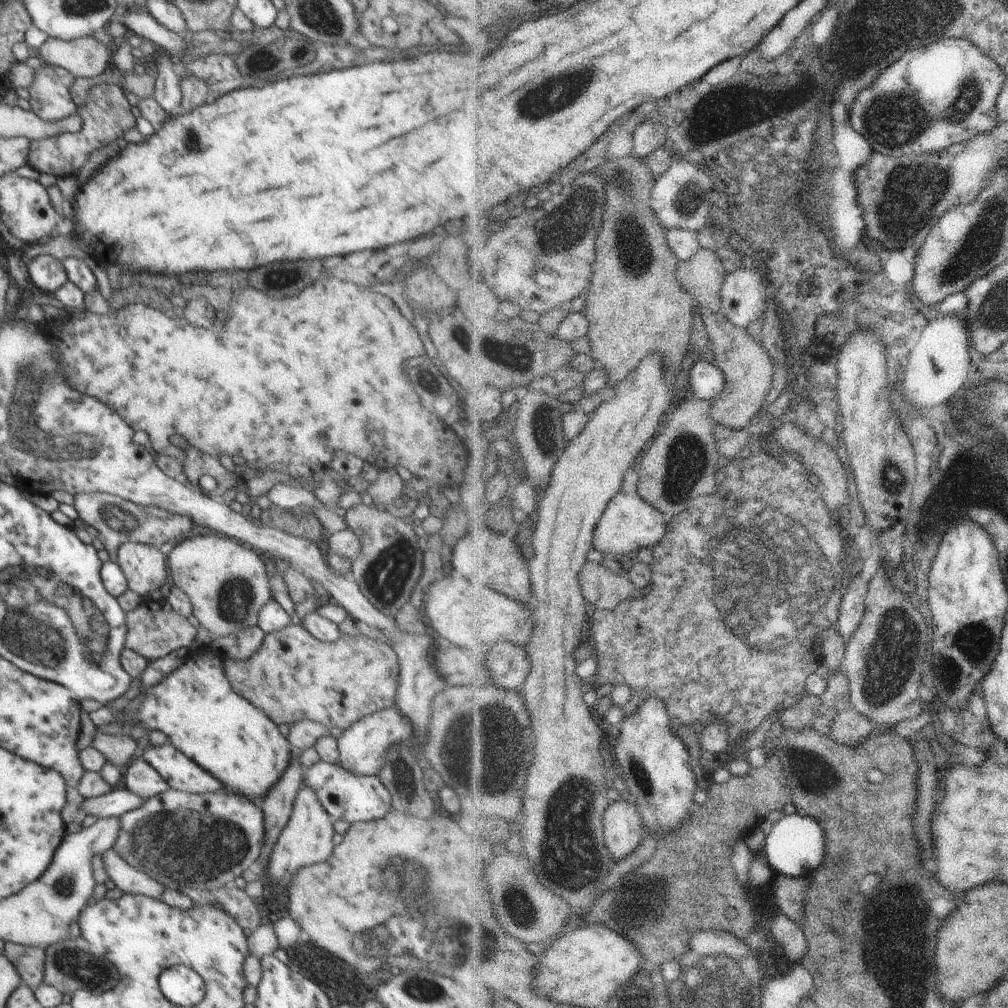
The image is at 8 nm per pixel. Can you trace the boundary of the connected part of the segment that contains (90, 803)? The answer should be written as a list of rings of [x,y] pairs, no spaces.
[[[116,788],[108,794],[102,794],[96,798],[90,797],[90,800],[87,800],[86,797],[86,810],[88,810],[88,815],[94,814],[98,818],[104,816],[119,817],[130,810],[140,808],[144,802],[146,802],[146,798],[134,794],[126,788]]]

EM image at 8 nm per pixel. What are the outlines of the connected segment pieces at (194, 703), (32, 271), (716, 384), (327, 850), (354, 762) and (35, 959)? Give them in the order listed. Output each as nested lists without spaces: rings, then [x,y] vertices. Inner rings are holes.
[[[218,650],[204,654],[189,652],[189,655],[182,666],[166,676],[160,684],[150,686],[144,692],[144,700],[132,720],[132,725],[138,726],[140,722],[146,730],[160,730],[162,734],[166,734],[170,743],[184,753],[184,756],[192,758],[198,766],[212,772],[218,780],[230,786],[234,794],[240,792],[238,796],[244,794],[244,798],[248,798],[250,802],[258,803],[284,776],[288,764],[292,762],[294,748],[265,711],[258,710],[253,702],[244,700],[232,690],[232,684],[226,680],[222,668],[224,660]]]
[[[40,255],[27,261],[29,282],[32,288],[55,294],[66,282],[64,267],[60,261],[50,255]]]
[[[700,361],[690,370],[689,380],[698,399],[713,401],[728,386],[725,370],[712,362]]]
[[[300,784],[300,789],[293,804],[293,811],[284,826],[284,830],[280,832],[280,838],[274,846],[274,852],[268,860],[268,878],[274,886],[274,892],[276,896],[282,893],[282,888],[288,885],[290,878],[300,871],[301,868],[312,866],[312,864],[318,864],[318,862],[324,862],[328,860],[333,852],[334,842],[332,842],[332,836],[334,836],[334,820],[330,814],[326,812],[326,808],[320,804],[318,796],[314,794],[314,788],[310,788],[310,784]]]
[[[396,706],[378,710],[374,714],[364,716],[343,730],[342,736],[337,739],[339,750],[338,766],[352,772],[352,774],[377,775],[380,769],[387,764],[388,750],[394,744],[403,744],[412,739],[412,726],[406,716],[400,714]]]
[[[4,942],[4,954],[17,969],[22,984],[29,986],[33,991],[40,986],[45,972],[44,949]]]

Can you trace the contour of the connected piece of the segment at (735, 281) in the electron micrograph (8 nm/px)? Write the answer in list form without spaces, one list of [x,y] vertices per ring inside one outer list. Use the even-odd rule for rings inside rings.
[[[742,267],[736,272],[728,274],[726,282],[721,290],[722,310],[721,313],[726,316],[736,327],[748,328],[754,324],[758,318],[764,316],[766,304],[768,304],[768,286],[764,284],[766,276],[762,267]]]

